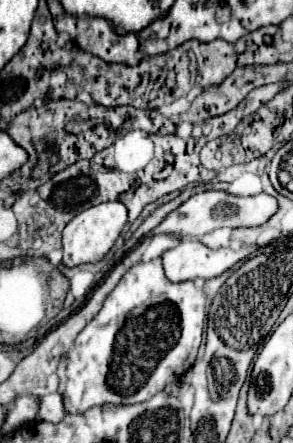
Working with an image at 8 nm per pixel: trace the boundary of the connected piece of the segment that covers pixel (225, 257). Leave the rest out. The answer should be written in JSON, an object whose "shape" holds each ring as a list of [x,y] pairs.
{"shape":[[[182,239],[182,243],[162,255],[162,265],[166,277],[172,283],[194,281],[194,279],[214,279],[228,271],[238,261],[250,257],[256,247],[246,249],[208,249],[196,239]]]}

